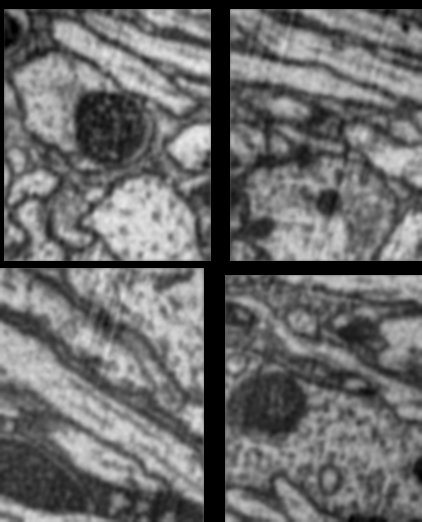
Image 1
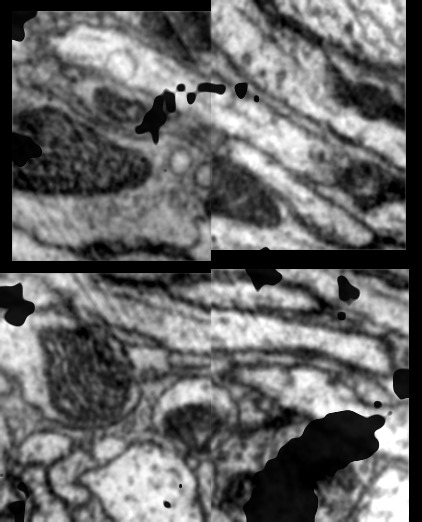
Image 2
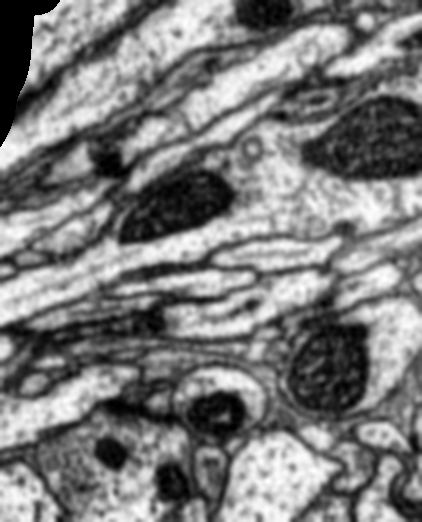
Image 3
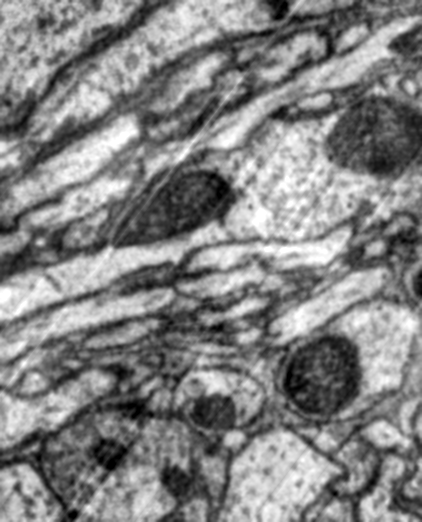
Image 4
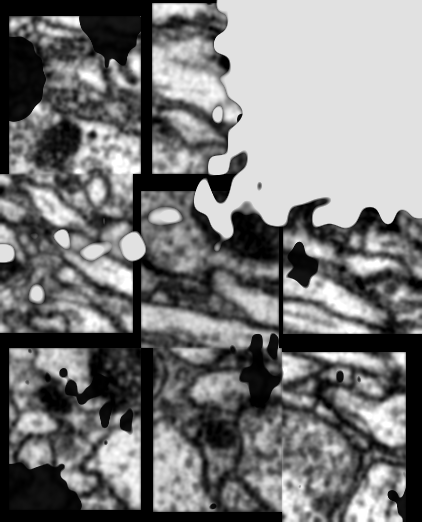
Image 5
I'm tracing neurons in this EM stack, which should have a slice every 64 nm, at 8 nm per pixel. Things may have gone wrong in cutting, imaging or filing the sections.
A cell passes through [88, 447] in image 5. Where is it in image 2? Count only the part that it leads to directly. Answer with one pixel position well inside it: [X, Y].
[63, 476]

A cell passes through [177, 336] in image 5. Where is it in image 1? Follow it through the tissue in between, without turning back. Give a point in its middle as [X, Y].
[198, 62]

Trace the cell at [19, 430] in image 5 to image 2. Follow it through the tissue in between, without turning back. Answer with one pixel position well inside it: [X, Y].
[45, 448]

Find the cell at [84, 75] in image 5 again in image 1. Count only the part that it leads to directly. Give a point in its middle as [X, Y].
[300, 319]

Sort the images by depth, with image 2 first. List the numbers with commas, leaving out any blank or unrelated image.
2, 3, 4, 1, 5

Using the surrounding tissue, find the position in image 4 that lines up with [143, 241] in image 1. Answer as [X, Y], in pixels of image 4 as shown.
[282, 493]

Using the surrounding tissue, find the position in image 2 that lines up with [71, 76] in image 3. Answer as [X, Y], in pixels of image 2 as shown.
[333, 65]

